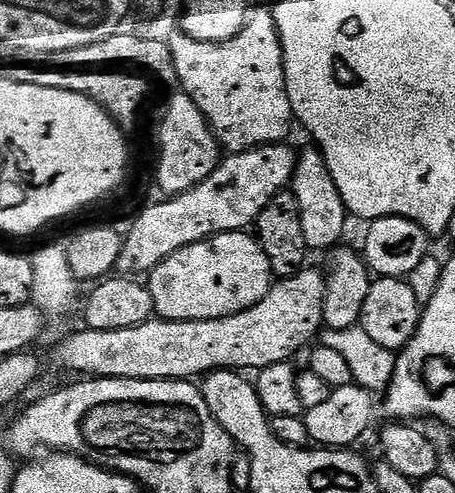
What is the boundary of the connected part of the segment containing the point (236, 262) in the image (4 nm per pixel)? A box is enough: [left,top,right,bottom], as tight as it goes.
[147,231,275,321]

